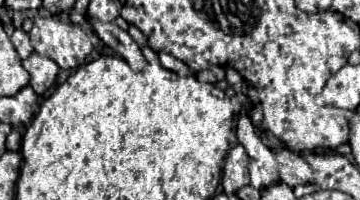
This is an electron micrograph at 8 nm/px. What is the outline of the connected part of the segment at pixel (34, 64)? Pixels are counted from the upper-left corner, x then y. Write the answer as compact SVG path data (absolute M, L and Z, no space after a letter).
M31 53L27 59L23 59L23 67L31 75L29 85L35 89L35 93L43 93L47 87L51 87L53 79L59 73L59 67L57 67L57 63L53 59L41 57L37 53Z

